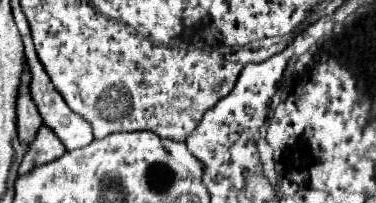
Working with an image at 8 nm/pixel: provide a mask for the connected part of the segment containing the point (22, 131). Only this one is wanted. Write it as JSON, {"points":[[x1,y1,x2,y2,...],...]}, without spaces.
{"points":[[28,68,24,70,24,88,20,88,20,104,18,104,18,134,20,142,26,146,34,142,38,130,42,126,40,114,36,112,36,106,32,104,32,98,28,98]]}

